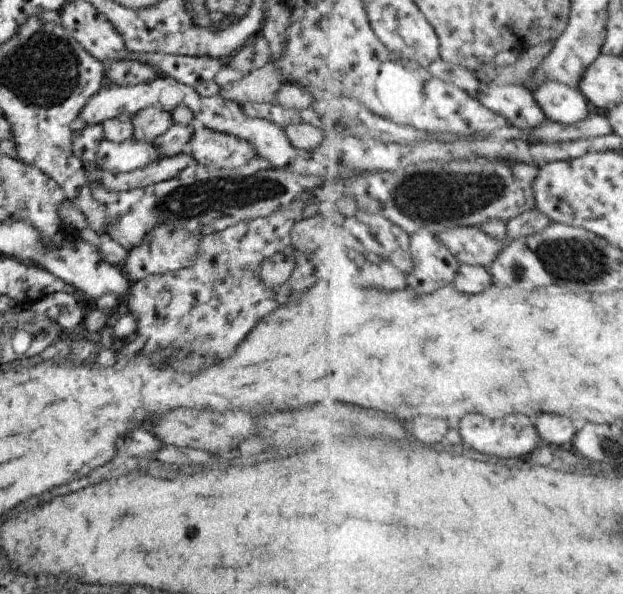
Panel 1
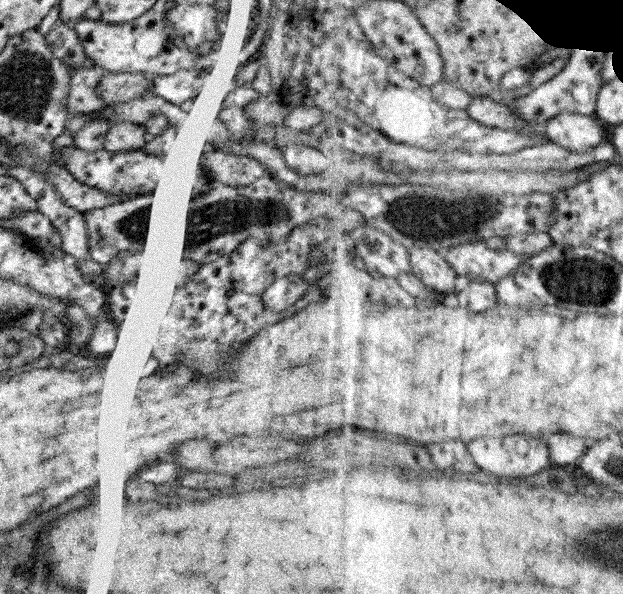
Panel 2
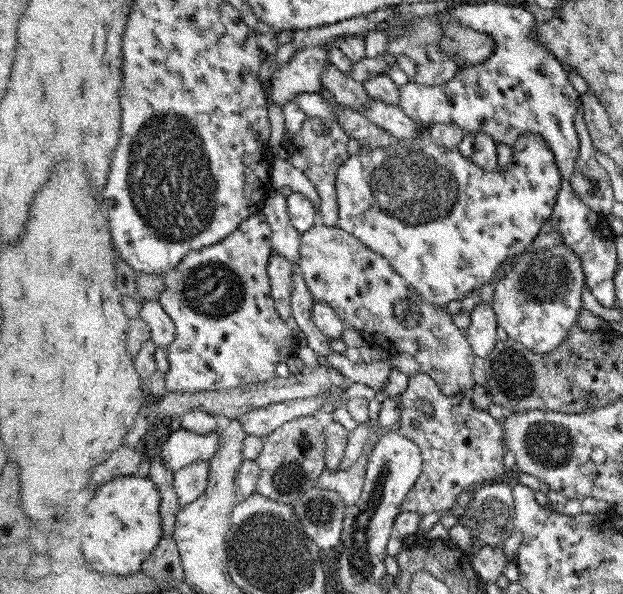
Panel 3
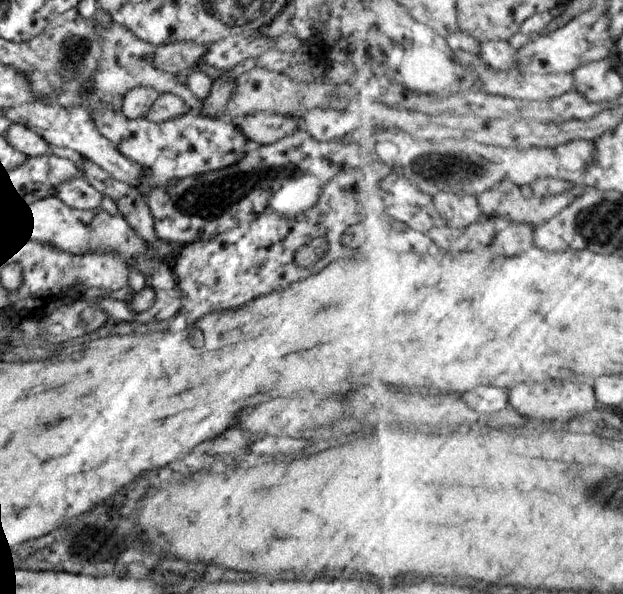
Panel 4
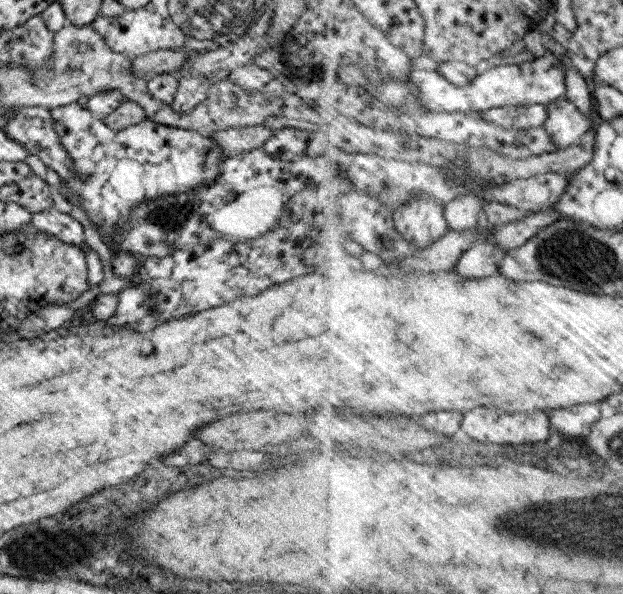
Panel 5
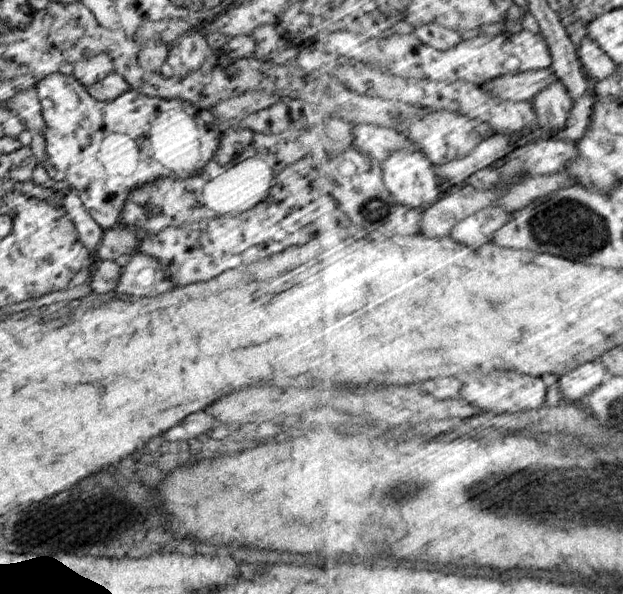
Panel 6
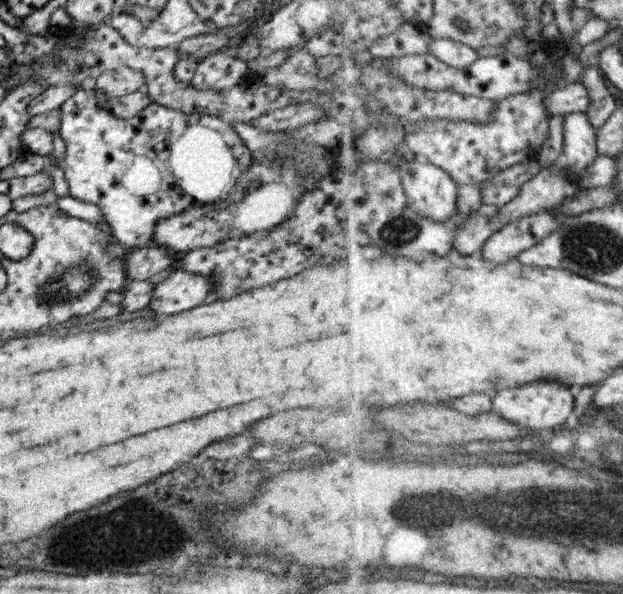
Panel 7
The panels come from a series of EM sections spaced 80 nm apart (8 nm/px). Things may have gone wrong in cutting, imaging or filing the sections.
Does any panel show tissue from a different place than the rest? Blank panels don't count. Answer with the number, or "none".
3

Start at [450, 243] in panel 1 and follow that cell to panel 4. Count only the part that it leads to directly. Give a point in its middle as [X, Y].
[506, 201]

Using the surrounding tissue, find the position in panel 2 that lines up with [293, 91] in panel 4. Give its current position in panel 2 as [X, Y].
[266, 130]

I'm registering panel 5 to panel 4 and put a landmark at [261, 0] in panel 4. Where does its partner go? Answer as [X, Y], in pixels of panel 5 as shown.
[234, 15]

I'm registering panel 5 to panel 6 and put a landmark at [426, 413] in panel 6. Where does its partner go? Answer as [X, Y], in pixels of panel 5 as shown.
[430, 443]

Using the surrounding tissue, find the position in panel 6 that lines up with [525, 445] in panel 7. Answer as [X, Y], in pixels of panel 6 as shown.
[498, 426]

